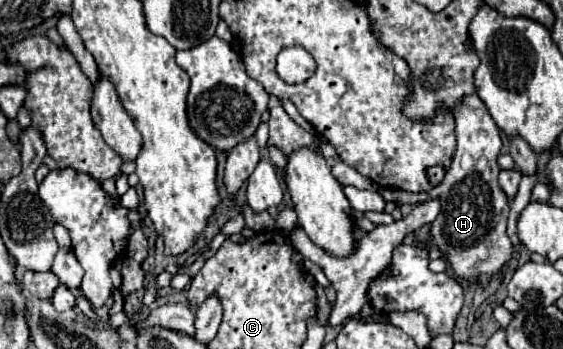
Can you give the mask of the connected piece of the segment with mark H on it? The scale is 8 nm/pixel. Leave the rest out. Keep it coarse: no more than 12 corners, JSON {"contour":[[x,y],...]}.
{"contour":[[481,98],[457,148],[431,236],[457,276],[489,282],[513,254],[497,176],[501,132]]}

